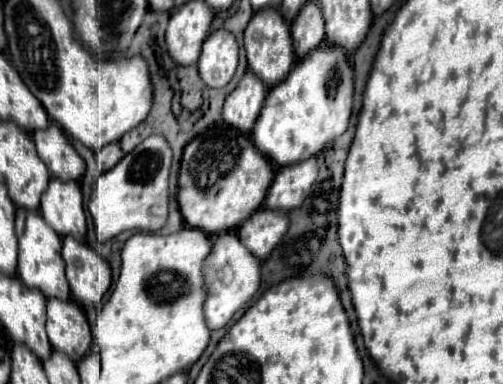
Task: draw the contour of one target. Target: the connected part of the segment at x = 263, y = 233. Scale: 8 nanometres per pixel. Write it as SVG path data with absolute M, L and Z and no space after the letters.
M259 208L241 224L237 236L255 258L265 260L287 232L287 226L289 218L285 212Z

